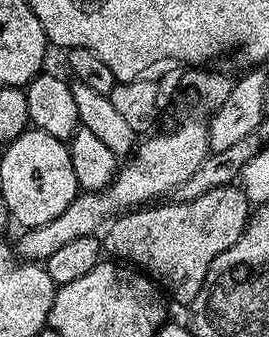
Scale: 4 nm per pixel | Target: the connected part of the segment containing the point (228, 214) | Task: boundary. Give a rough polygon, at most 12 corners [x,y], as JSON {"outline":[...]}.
{"outline":[[242,187],[126,211],[104,253],[189,306],[244,232]]}

